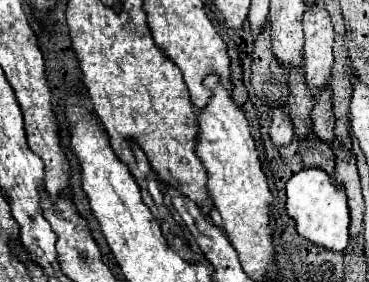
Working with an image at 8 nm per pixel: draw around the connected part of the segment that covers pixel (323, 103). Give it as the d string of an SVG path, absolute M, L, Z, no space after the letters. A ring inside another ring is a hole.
M325 90L317 96L311 118L313 118L313 132L317 134L317 138L331 144L331 140L335 138L335 134L333 134L335 116L331 110L331 92L329 90Z

